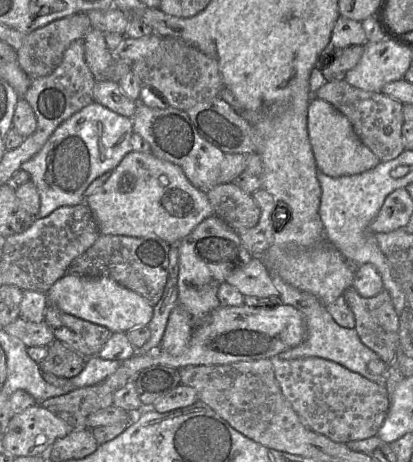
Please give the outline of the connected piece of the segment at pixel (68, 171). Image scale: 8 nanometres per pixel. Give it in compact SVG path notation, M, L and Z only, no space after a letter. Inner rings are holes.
M92 102L59 125L41 150L34 157L22 163L20 169L30 174L31 182L34 183L40 195L37 218L44 218L63 206L85 203L85 191L88 186L106 172L112 172L124 156L133 151L130 144L133 133L132 118L119 115L96 102Z

